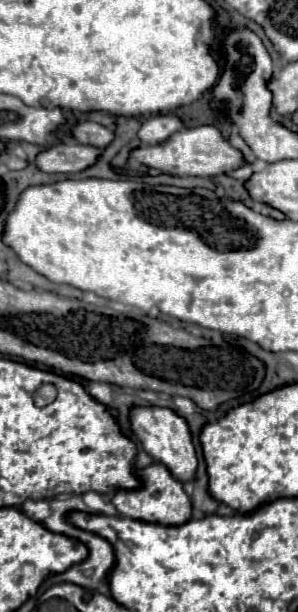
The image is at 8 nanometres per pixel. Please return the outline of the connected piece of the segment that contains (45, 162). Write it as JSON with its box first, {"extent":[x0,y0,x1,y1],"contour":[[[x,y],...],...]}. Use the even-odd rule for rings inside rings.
{"extent":[37,144,99,172],"contour":[[[55,144],[37,154],[37,168],[43,172],[81,172],[95,164],[99,148],[83,144]]]}

